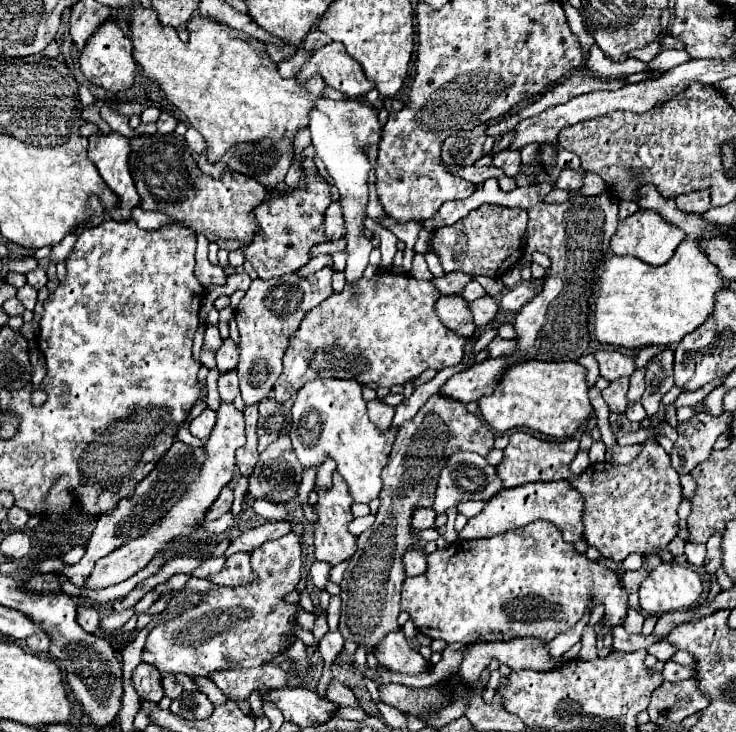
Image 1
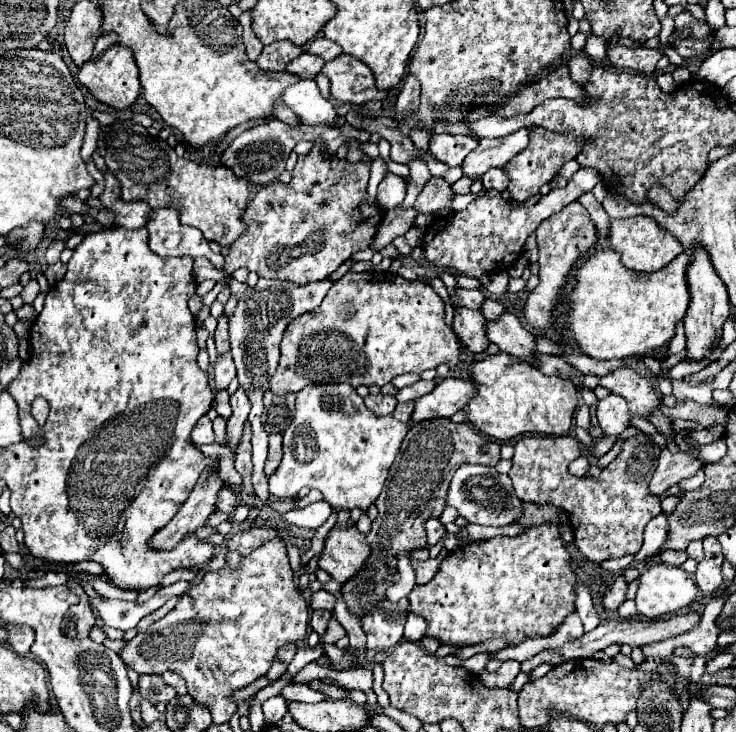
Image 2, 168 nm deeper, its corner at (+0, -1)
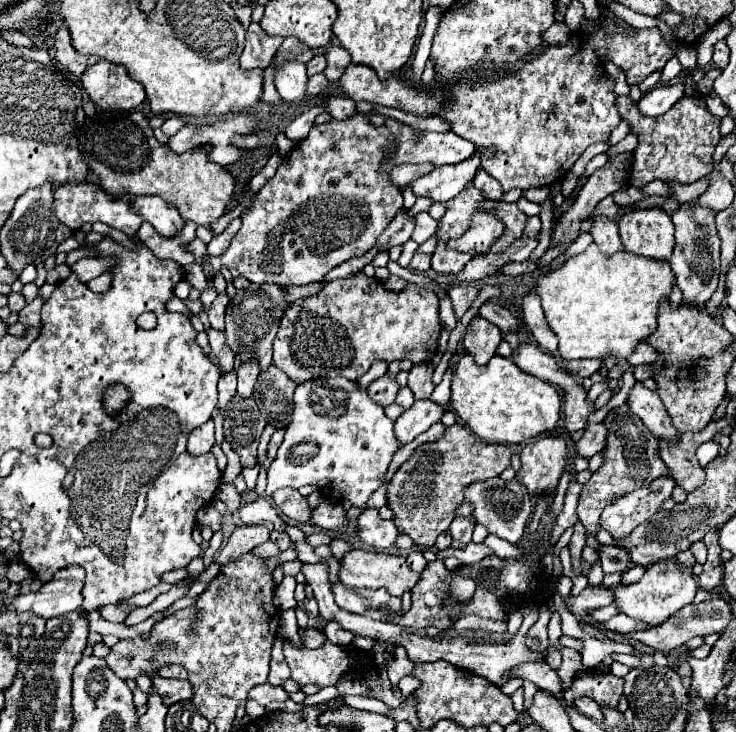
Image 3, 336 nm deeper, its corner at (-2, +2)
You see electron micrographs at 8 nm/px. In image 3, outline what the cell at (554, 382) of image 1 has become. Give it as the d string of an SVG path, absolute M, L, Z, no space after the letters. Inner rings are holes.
M462 355L454 365L450 407L486 443L512 445L552 431L560 419L562 397L554 385L524 373L510 359L496 355L482 367L470 355Z

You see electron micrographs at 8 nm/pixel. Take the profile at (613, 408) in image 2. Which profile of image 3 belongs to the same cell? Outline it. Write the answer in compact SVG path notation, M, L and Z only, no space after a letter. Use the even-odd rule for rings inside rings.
M588 425L582 439L576 443L576 455L590 459L604 449L604 443L606 443L604 425Z

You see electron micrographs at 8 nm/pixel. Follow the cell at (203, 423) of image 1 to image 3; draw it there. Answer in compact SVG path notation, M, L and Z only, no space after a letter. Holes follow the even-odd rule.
M208 421L200 427L196 427L188 437L188 453L190 455L204 455L214 445L214 421Z

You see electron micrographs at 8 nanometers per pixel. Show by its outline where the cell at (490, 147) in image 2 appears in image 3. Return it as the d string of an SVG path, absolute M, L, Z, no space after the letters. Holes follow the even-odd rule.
M478 149L470 159L456 165L436 167L432 173L420 177L412 183L412 191L416 197L428 197L432 201L450 201L454 199L476 175L480 169L480 155L484 151Z

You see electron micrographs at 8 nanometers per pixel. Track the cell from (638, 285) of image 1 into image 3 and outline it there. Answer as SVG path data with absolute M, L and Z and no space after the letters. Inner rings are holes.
M598 245L572 255L558 269L542 273L532 291L540 297L548 327L558 337L562 359L602 359L606 355L628 357L642 339L656 331L660 297L672 291L674 273L668 263L638 257L634 253L606 255Z

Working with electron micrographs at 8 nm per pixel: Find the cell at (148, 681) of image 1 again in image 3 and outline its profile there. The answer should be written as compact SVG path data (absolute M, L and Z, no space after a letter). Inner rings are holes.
M156 675L152 679L152 687L158 691L166 705L192 699L192 685L188 679L162 679Z

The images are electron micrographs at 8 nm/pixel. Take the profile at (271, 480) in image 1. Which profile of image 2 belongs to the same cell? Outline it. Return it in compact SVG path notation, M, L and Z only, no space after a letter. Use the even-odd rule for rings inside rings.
M272 434L268 444L268 460L264 466L266 476L272 476L272 472L276 472L276 468L280 466L280 460L282 460L282 434Z

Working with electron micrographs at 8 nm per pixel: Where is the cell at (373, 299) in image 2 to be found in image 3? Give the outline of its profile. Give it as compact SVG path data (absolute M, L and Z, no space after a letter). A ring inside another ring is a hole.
M360 273L350 279L336 279L332 283L326 283L320 289L320 293L290 303L290 309L286 309L286 317L282 317L278 337L274 339L272 363L296 383L304 383L318 377L336 377L336 375L356 381L378 359L386 363L410 359L414 365L432 361L432 357L436 355L438 347L436 341L440 329L442 327L438 319L436 293L420 285L408 285L402 293L390 293L378 279L370 279L364 273Z

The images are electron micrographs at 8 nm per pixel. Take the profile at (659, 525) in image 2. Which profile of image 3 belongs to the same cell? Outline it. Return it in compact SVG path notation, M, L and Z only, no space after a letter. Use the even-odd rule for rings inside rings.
M600 545L599 554L601 566L605 574L624 572L631 563L626 551L617 546Z

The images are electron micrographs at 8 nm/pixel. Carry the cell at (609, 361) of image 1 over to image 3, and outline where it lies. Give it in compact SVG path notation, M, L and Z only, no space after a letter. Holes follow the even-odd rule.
M640 381L634 385L634 389L628 395L628 405L632 413L636 413L642 423L650 429L650 433L656 439L666 439L670 443L676 443L680 433L674 429L670 415L666 413L660 397L656 391L646 389Z

